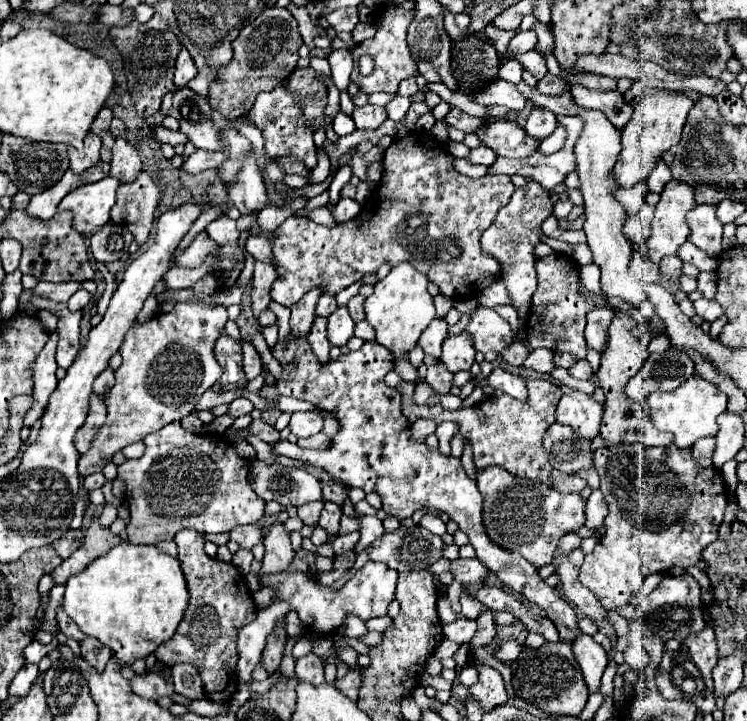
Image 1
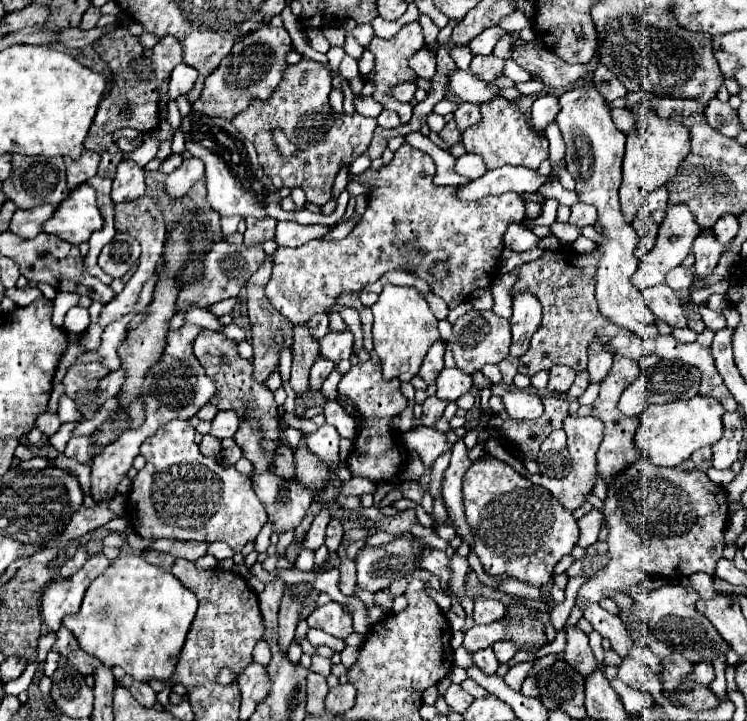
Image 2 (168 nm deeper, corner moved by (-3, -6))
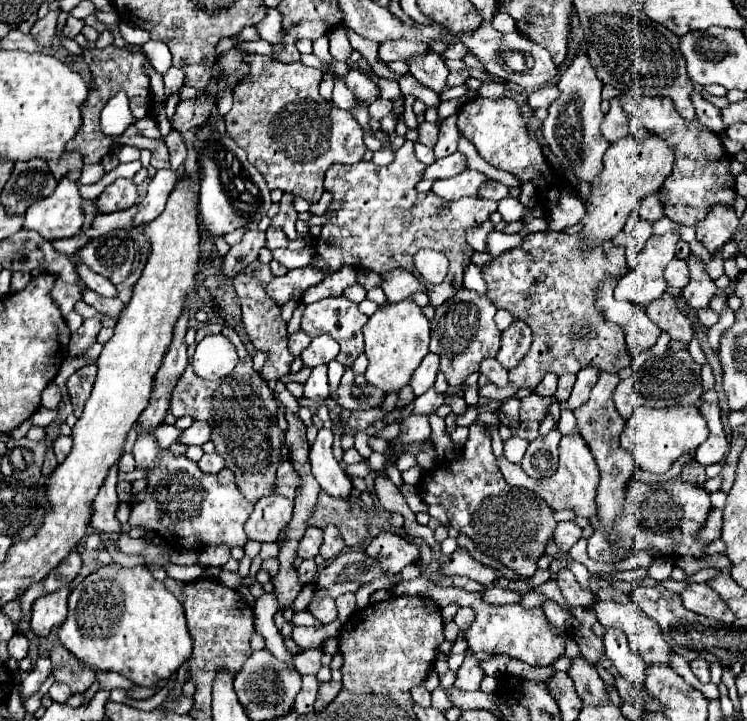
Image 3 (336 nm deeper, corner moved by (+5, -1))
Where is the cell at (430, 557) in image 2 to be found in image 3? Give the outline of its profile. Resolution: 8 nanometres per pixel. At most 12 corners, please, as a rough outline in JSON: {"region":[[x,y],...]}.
{"region":[[379,532],[365,552],[395,574],[419,560],[419,548],[393,532]]}

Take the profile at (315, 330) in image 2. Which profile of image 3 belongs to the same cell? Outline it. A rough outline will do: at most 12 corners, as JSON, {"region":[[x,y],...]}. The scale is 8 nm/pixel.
{"region":[[303,330],[289,336],[289,352],[299,356],[311,342]]}

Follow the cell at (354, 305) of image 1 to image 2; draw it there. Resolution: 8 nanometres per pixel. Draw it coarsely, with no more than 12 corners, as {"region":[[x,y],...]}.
{"region":[[341,293],[335,301],[343,307],[361,309],[359,293]]}

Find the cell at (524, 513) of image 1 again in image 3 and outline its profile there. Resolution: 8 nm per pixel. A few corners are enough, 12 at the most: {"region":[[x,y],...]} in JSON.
{"region":[[489,432],[423,474],[421,500],[479,552],[535,574],[557,522],[509,486]]}

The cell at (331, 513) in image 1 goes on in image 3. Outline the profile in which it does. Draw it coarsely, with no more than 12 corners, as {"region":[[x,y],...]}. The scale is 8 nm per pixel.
{"region":[[335,526],[323,530],[319,554],[325,560],[335,558],[343,548]]}

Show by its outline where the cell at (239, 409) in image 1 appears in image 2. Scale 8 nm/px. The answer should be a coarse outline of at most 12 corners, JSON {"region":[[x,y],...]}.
{"region":[[219,411],[211,421],[209,435],[233,437],[239,427],[237,415]]}

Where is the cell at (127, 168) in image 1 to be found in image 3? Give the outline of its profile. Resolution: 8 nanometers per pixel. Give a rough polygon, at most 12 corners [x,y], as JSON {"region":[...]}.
{"region":[[119,178],[101,196],[103,212],[131,208],[137,202],[133,180]]}

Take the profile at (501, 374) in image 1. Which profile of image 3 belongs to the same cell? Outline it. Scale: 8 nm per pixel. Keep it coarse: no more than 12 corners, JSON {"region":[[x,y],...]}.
{"region":[[529,394],[521,400],[521,420],[543,420],[555,398]]}

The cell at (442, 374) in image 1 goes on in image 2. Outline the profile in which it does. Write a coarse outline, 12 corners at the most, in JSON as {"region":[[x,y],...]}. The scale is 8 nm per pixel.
{"region":[[437,397],[423,403],[423,425],[433,427],[447,403]]}

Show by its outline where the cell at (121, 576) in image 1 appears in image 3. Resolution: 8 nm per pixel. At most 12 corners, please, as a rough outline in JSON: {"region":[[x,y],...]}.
{"region":[[145,566],[69,596],[61,644],[137,686],[189,656],[183,604]]}

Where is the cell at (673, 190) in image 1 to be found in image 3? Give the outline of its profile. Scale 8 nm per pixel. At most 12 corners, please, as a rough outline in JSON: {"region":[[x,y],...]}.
{"region":[[679,232],[653,234],[621,276],[617,300],[645,308],[667,290]]}

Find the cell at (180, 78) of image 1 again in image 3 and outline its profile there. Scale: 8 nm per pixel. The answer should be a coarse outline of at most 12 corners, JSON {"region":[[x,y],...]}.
{"region":[[171,66],[163,76],[165,92],[175,94],[183,86],[183,74]]}

